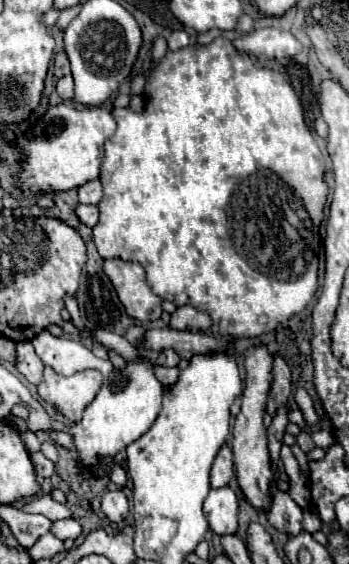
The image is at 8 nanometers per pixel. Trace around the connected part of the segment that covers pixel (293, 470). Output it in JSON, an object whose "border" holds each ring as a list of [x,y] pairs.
{"border":[[[283,445],[281,449],[281,461],[285,465],[285,471],[289,475],[289,483],[291,483],[291,489],[289,489],[289,495],[293,497],[293,501],[299,505],[299,507],[307,507],[309,501],[311,501],[311,489],[309,489],[309,481],[307,477],[299,471],[299,465],[291,453],[291,449],[287,445]]]}

